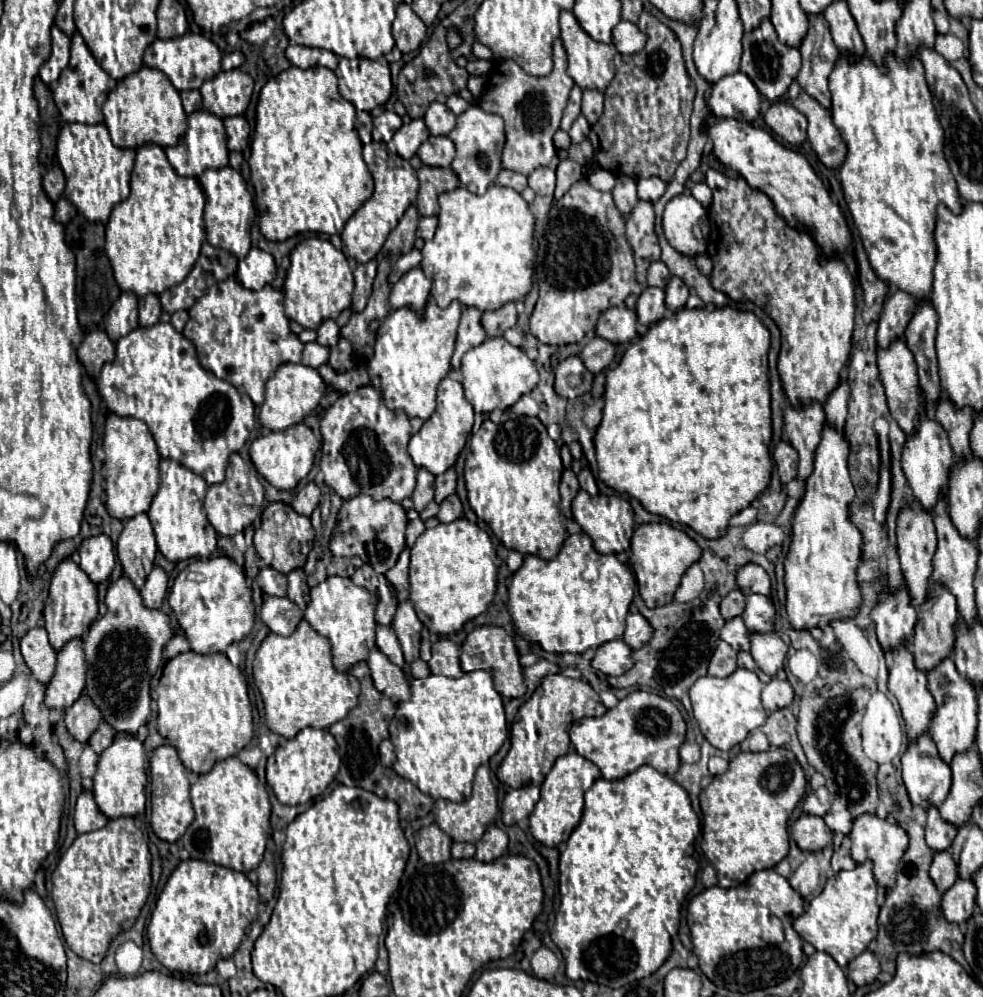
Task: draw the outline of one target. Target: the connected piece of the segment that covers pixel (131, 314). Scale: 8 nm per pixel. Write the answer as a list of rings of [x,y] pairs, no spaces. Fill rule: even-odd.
[[[122,292],[104,320],[104,330],[108,332],[112,342],[118,342],[124,334],[132,332],[136,326],[138,326],[138,296],[132,292]]]

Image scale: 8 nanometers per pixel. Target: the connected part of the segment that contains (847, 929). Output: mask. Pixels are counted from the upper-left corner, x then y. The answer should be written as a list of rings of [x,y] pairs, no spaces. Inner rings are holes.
[[[872,862],[858,864],[850,872],[836,872],[828,878],[820,896],[816,896],[808,910],[796,918],[794,930],[810,942],[816,950],[832,954],[832,958],[846,970],[848,962],[862,954],[868,944],[876,938],[876,920],[878,920],[878,884],[872,874]]]

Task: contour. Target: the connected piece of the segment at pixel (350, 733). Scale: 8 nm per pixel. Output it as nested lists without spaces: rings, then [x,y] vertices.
[[[358,662],[356,666],[350,668],[350,672],[362,682],[362,694],[360,694],[358,706],[340,724],[334,724],[330,728],[330,732],[334,734],[334,738],[338,742],[338,752],[340,752],[340,758],[342,758],[342,768],[338,772],[338,780],[346,786],[360,786],[360,788],[366,788],[366,790],[376,792],[376,794],[380,792],[380,796],[392,798],[400,808],[400,818],[402,820],[412,820],[412,818],[426,816],[432,810],[434,800],[428,794],[422,794],[414,784],[406,782],[404,778],[396,778],[396,774],[390,772],[390,768],[384,768],[380,764],[378,744],[384,738],[388,738],[388,720],[380,710],[382,694],[372,686],[372,676],[370,676],[368,664]]]

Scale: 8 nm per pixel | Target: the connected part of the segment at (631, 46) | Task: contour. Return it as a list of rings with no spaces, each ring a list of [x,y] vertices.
[[[622,20],[612,32],[612,44],[620,54],[636,54],[646,46],[646,34],[636,24]]]

